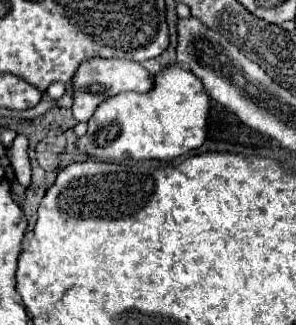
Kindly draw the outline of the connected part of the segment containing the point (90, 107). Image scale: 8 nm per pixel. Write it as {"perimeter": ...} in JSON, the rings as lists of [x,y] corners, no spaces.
{"perimeter":[[[91,58],[81,62],[75,78],[71,80],[73,92],[73,116],[77,122],[87,122],[97,106],[121,92],[147,92],[151,88],[151,74],[137,62],[131,60],[107,60],[107,58]]]}

